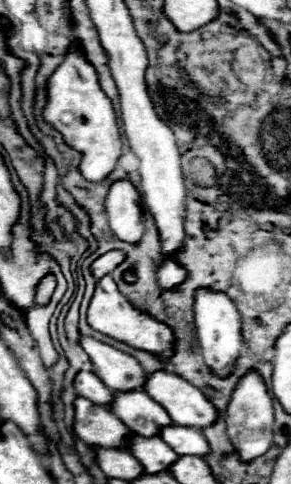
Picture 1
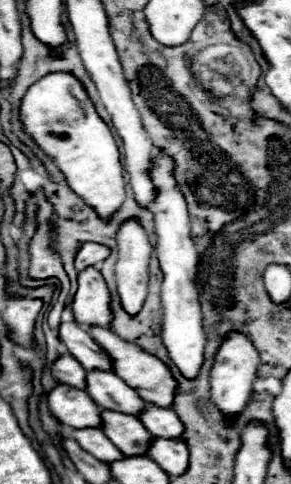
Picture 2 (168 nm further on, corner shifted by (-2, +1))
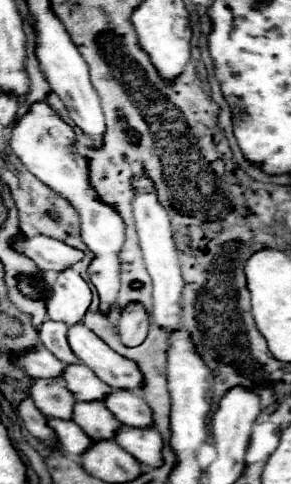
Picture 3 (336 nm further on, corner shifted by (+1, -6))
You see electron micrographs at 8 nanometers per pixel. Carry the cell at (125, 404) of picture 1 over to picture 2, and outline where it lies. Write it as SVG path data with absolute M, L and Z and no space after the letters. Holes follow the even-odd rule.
M88 370L86 374L86 392L100 406L108 410L118 410L124 414L138 416L144 408L144 400L124 384L114 372Z

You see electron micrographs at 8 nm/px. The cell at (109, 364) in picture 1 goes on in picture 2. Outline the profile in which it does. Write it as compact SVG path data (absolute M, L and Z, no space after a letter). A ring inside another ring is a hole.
M62 322L58 328L58 338L86 370L92 370L92 368L112 370L110 358L106 356L106 352L76 322Z

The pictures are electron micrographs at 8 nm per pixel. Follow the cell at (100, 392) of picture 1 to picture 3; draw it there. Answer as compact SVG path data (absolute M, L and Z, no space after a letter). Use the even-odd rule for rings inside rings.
M33 349L13 363L33 379L59 379L65 371L65 365L47 349Z

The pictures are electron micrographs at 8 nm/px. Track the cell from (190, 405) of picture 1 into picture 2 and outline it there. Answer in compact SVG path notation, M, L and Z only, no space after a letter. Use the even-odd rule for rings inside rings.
M90 326L88 334L92 336L92 340L108 354L108 358L112 360L112 370L116 376L120 376L130 388L134 388L138 392L138 396L146 402L152 402L156 406L168 408L172 404L174 392L176 392L176 380L172 378L168 366L164 366L156 356L144 352L140 346L120 340L120 336L116 336L110 328L104 326Z

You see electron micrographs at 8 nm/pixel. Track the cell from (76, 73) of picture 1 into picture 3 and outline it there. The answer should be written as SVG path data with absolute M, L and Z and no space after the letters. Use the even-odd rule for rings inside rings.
M35 101L29 105L29 111L13 123L11 149L35 177L39 177L55 193L63 195L77 209L81 217L81 239L95 253L95 259L89 265L89 277L99 291L101 311L107 313L119 291L119 251L125 241L125 223L119 211L103 201L91 185L89 159L75 151L73 127L67 125L47 101Z

